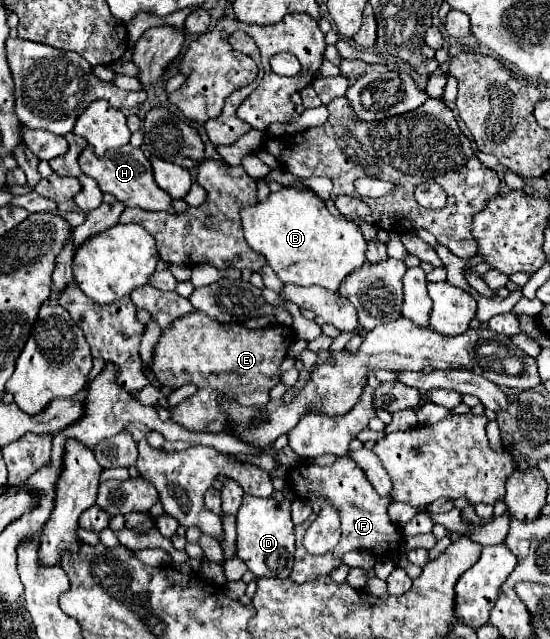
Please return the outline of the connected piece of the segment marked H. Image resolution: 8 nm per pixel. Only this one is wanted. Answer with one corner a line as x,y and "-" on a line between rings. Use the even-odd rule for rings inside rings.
132,144
122,146
120,150
108,150
108,154
104,154
104,158
98,158
94,154
94,150
90,146
86,146
80,152
78,164
82,168
82,172
90,178
94,178
100,186
102,192
110,192
116,196
116,200
120,200
122,204
130,206
130,208
142,208
142,210
164,210
174,214
172,210
172,198
168,194
164,194
164,190
160,190
154,182
152,176
152,166
148,162
148,158
140,152
140,148
134,148

